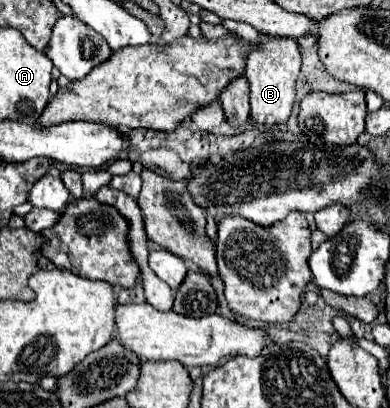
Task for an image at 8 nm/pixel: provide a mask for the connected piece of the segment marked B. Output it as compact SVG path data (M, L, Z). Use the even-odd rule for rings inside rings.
M266 38L266 46L258 46L246 62L246 78L250 82L250 120L260 126L276 126L290 118L296 78L300 72L300 50L290 38Z

